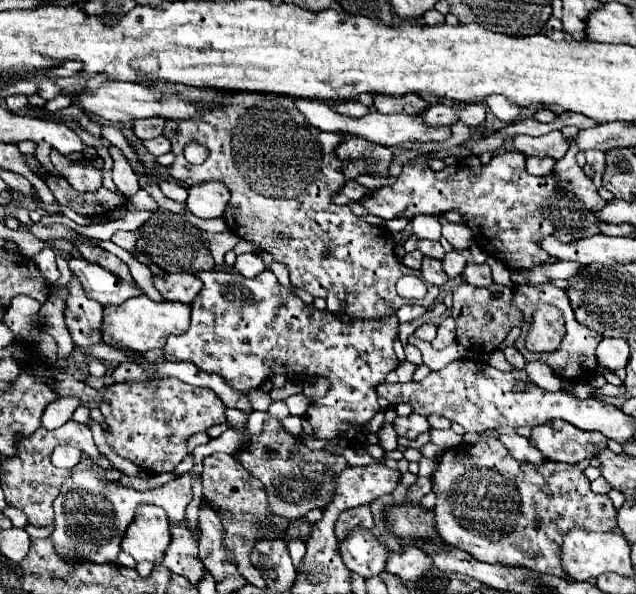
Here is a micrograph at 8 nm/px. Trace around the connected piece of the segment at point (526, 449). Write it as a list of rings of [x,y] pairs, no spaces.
[[[519,434],[503,436],[503,444],[521,462],[531,462],[531,464],[545,462],[545,458],[541,458],[541,454],[537,454],[537,450],[533,450],[533,446],[529,446],[529,440],[523,438],[523,436],[519,436]]]

